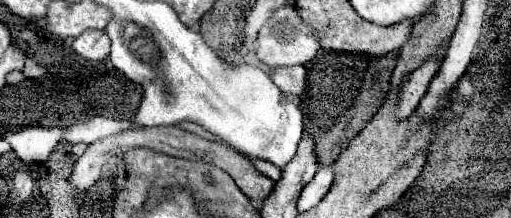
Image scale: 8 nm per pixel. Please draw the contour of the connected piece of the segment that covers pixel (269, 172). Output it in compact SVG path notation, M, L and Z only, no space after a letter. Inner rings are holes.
M247 157L263 175L267 175L269 179L273 179L273 181L279 181L279 177L281 177L281 169L279 167L275 167L273 163L269 163L269 161L263 161L263 159L255 159L255 157Z

